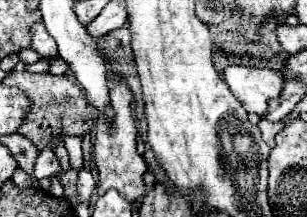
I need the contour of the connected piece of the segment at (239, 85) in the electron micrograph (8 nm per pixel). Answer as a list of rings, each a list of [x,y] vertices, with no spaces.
[[[228,66],[224,70],[224,80],[242,106],[258,116],[266,114],[268,102],[278,98],[284,86],[282,72],[270,68],[260,70],[248,66]]]

